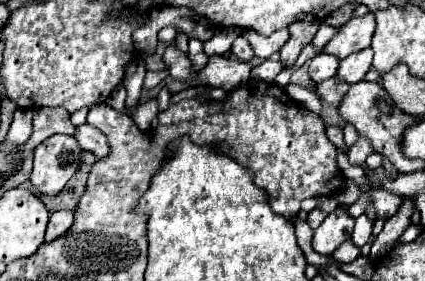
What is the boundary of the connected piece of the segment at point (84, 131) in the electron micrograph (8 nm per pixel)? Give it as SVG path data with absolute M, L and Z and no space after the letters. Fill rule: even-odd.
M78 125L74 137L76 137L76 141L78 141L78 145L82 149L94 151L98 155L98 159L106 157L106 153L108 153L108 141L106 141L106 137L98 129L94 129L90 125Z

